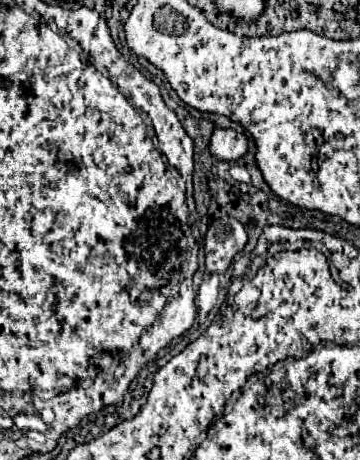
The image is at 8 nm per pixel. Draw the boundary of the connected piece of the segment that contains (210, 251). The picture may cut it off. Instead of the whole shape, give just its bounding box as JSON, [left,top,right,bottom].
[205,218,247,274]

